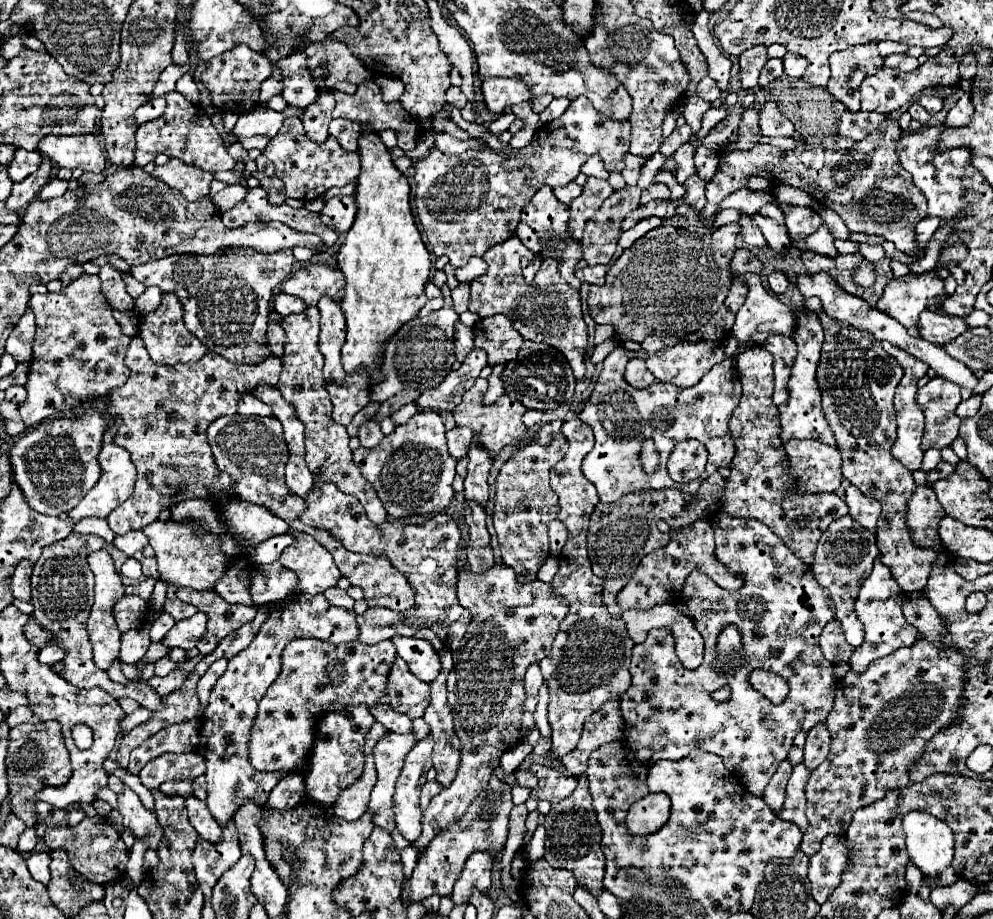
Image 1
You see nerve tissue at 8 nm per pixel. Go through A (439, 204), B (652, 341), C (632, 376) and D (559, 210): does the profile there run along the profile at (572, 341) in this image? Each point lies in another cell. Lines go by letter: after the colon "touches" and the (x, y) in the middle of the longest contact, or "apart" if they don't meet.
A: touches (497, 243)
B: apart
C: apart
D: touches (523, 243)

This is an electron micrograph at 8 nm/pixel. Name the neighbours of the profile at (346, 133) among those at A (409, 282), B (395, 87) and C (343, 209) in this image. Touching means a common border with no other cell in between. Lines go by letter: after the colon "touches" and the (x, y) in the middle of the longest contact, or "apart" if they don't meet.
A: touches (359, 137)
B: apart
C: apart

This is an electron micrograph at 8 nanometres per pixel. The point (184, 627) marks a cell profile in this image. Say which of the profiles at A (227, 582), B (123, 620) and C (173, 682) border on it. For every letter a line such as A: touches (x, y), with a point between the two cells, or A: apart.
A: apart
B: apart
C: apart

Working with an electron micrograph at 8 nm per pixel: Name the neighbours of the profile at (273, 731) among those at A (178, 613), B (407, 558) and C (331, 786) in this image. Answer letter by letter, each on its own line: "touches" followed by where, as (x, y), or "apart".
A: apart
B: touches (372, 643)
C: touches (337, 710)

